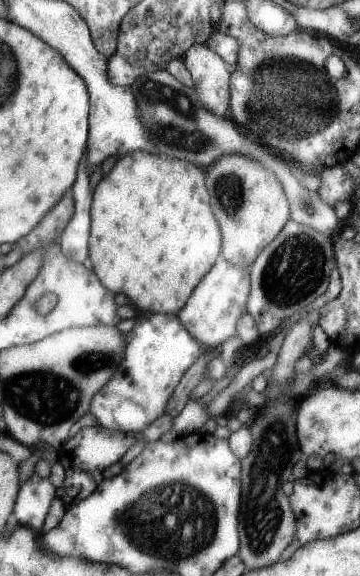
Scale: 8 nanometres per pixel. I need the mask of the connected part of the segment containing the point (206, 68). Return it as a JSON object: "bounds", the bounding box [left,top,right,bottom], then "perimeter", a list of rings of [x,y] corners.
{"bounds":[183,44,229,116],"perimeter":[[[194,44],[183,56],[194,80],[201,104],[213,114],[225,116],[229,109],[229,70],[226,59],[207,45]]]}

